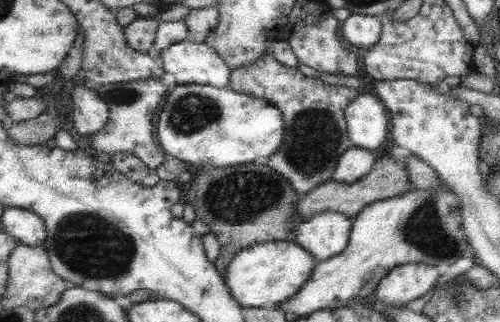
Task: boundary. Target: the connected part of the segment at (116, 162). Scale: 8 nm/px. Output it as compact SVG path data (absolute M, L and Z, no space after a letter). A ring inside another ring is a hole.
M114 153L110 155L110 165L128 181L140 185L140 187L152 187L156 183L160 183L160 179L156 177L156 171L148 169L138 157L130 155L130 153Z

